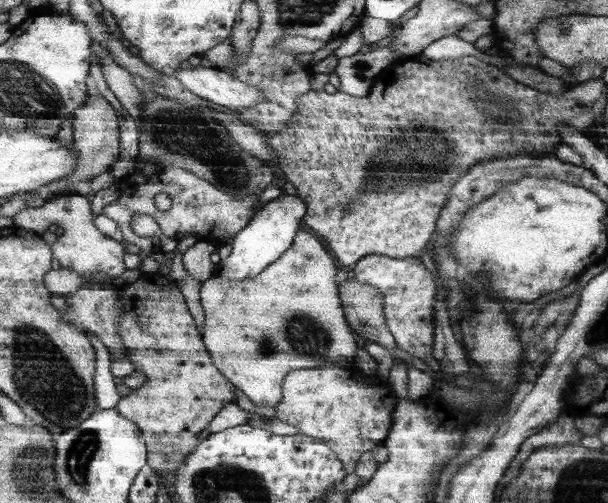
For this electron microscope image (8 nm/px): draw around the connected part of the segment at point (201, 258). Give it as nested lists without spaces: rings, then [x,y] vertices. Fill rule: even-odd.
[[[210,238],[196,240],[186,252],[184,252],[184,266],[192,278],[198,278],[202,282],[214,278],[218,274],[218,266],[212,260],[216,254],[216,242]]]

